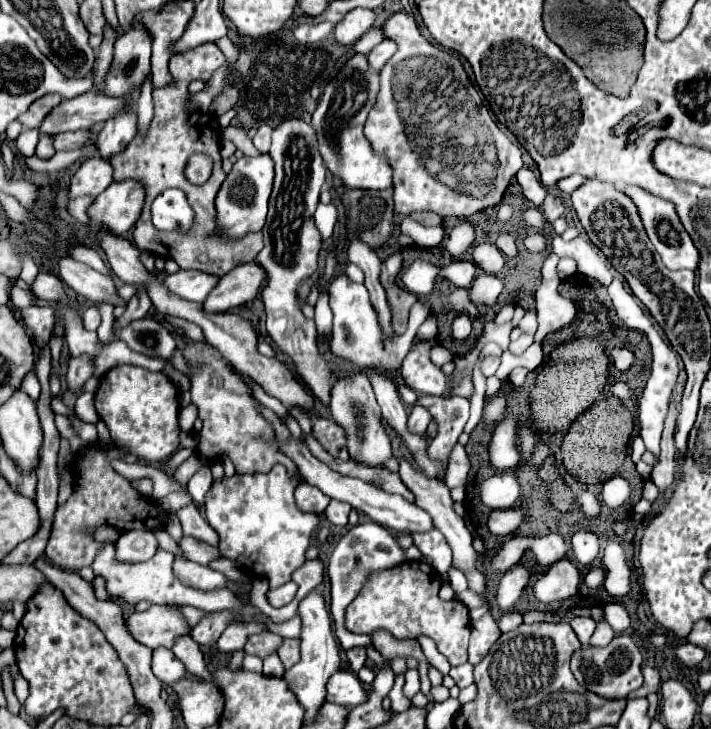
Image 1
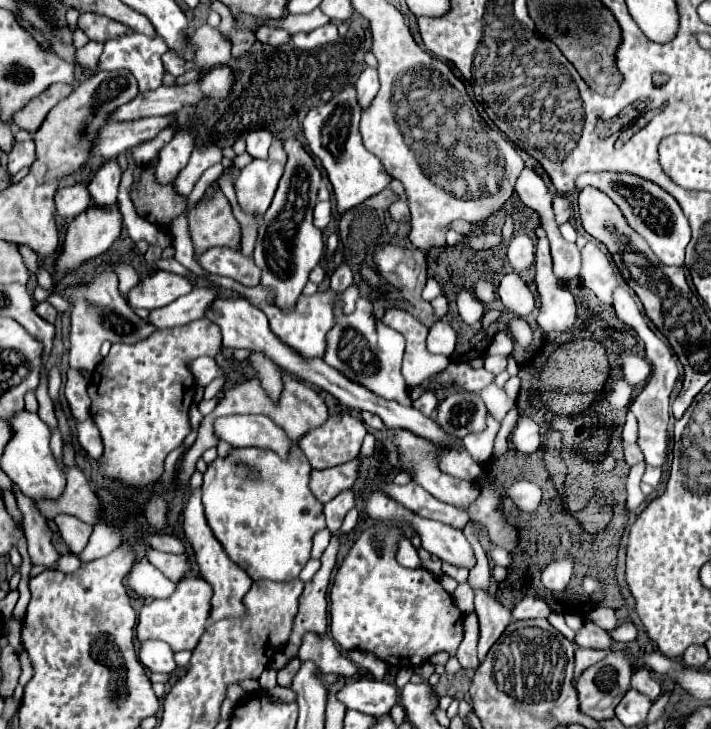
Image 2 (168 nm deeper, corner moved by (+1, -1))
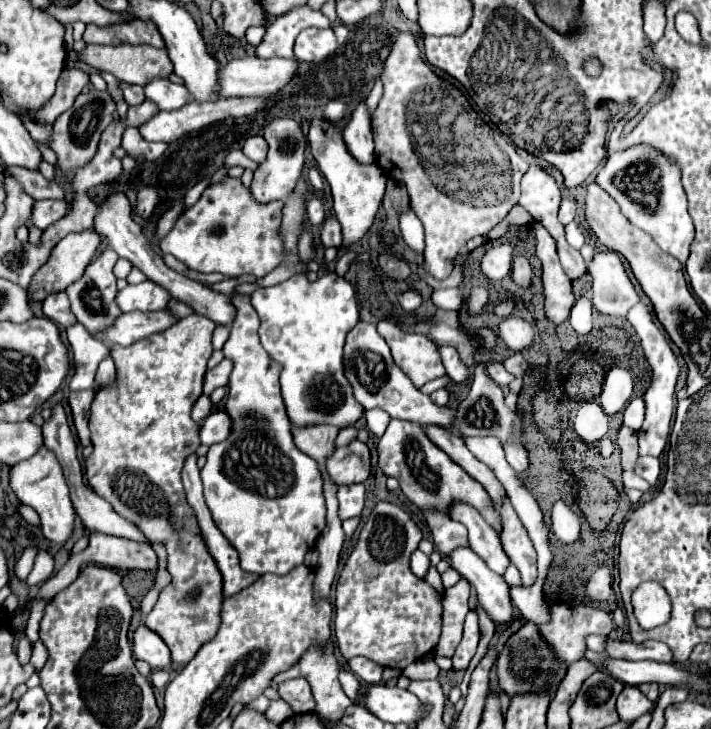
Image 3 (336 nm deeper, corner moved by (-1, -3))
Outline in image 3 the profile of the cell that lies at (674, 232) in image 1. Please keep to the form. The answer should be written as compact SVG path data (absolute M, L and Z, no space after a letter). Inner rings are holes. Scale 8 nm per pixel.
M644 145L630 147L626 151L612 153L598 169L594 181L614 197L620 211L634 227L640 227L652 235L664 253L670 253L680 263L686 263L688 249L694 239L694 225L688 215L686 195L680 183L680 169L672 159Z

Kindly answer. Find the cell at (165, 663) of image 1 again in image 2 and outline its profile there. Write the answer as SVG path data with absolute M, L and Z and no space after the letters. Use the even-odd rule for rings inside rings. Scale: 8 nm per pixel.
M156 639L140 641L138 659L146 669L156 673L172 673L176 669L174 651L164 641L156 641Z

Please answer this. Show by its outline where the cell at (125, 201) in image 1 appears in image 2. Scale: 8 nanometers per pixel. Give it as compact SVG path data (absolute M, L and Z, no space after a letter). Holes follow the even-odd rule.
M88 207L82 215L78 215L68 225L64 245L62 245L62 253L54 263L54 269L56 269L54 277L64 277L66 273L78 269L82 263L86 263L88 259L94 259L94 257L102 255L104 251L108 251L108 247L118 239L120 229L122 229L120 209L118 211L102 211L102 209L96 209L96 207Z

